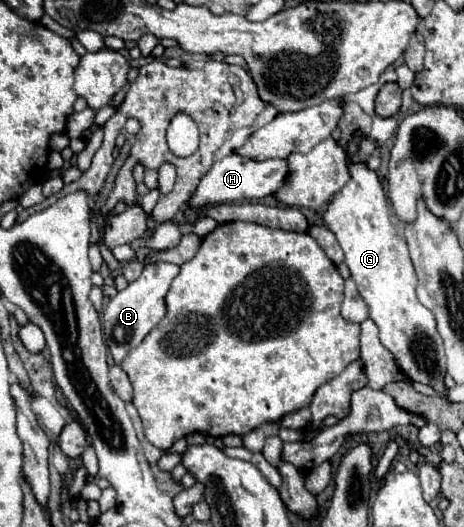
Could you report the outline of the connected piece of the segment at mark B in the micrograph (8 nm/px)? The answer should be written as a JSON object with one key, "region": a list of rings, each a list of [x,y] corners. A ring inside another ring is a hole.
{"region":[[[147,263],[143,267],[143,273],[137,281],[129,283],[123,291],[119,291],[115,297],[109,299],[105,311],[103,311],[103,331],[105,331],[105,341],[111,349],[111,355],[115,363],[121,363],[125,355],[129,353],[127,349],[137,347],[147,333],[159,325],[159,321],[165,317],[165,295],[169,291],[169,285],[173,277],[179,273],[179,265],[175,263]]]}

